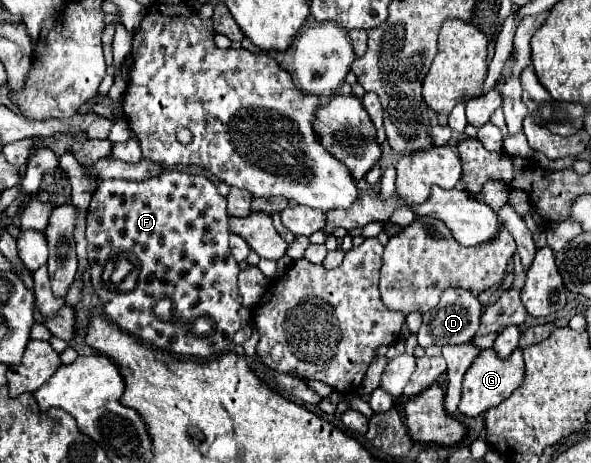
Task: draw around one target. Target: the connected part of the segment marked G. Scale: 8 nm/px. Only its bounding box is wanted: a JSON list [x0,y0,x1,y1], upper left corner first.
[457,348,525,416]

